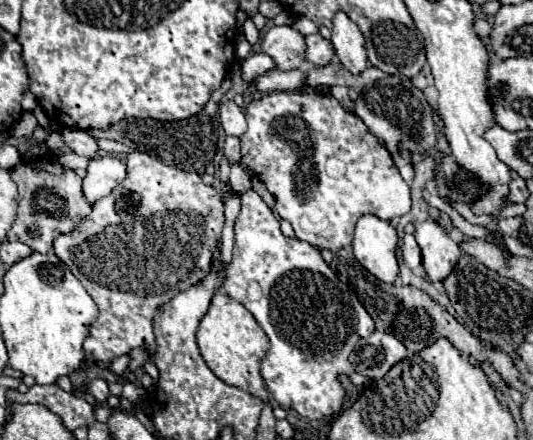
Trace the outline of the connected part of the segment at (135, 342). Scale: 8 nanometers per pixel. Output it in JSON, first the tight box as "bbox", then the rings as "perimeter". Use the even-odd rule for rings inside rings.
{"bbox":[53,151,225,369],"perimeter":[[[139,151],[131,153],[127,157],[125,181],[117,185],[111,195],[97,201],[91,215],[83,219],[73,233],[57,237],[53,245],[57,257],[71,267],[73,275],[83,283],[99,307],[99,317],[89,327],[83,343],[85,359],[107,369],[115,357],[125,355],[135,347],[147,345],[149,353],[153,353],[153,317],[157,309],[165,301],[171,301],[177,293],[197,285],[197,281],[203,281],[209,275],[223,225],[225,215],[221,195],[213,187],[205,185],[199,173],[163,165],[161,161]]]}

